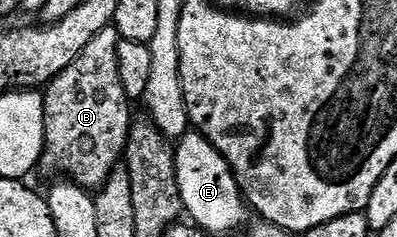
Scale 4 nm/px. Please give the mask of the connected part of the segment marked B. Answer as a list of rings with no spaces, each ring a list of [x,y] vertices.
[[[110,26],[95,33],[91,45],[47,84],[45,101],[44,166],[62,171],[66,180],[86,189],[99,189],[112,171],[122,162],[125,145],[129,142],[129,107],[131,100],[123,93],[119,81],[117,46],[121,36]]]

